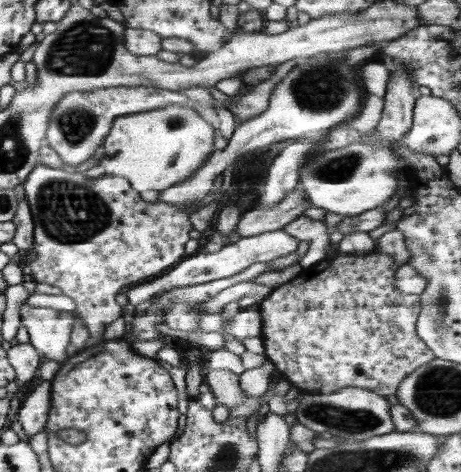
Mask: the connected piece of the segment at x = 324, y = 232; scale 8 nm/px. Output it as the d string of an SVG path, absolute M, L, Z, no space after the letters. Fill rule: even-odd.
M302 215L285 225L281 230L300 241L310 242L308 251L298 261L304 272L312 270L326 258L325 247L330 243L329 234L331 232L331 226L327 221L314 220Z

